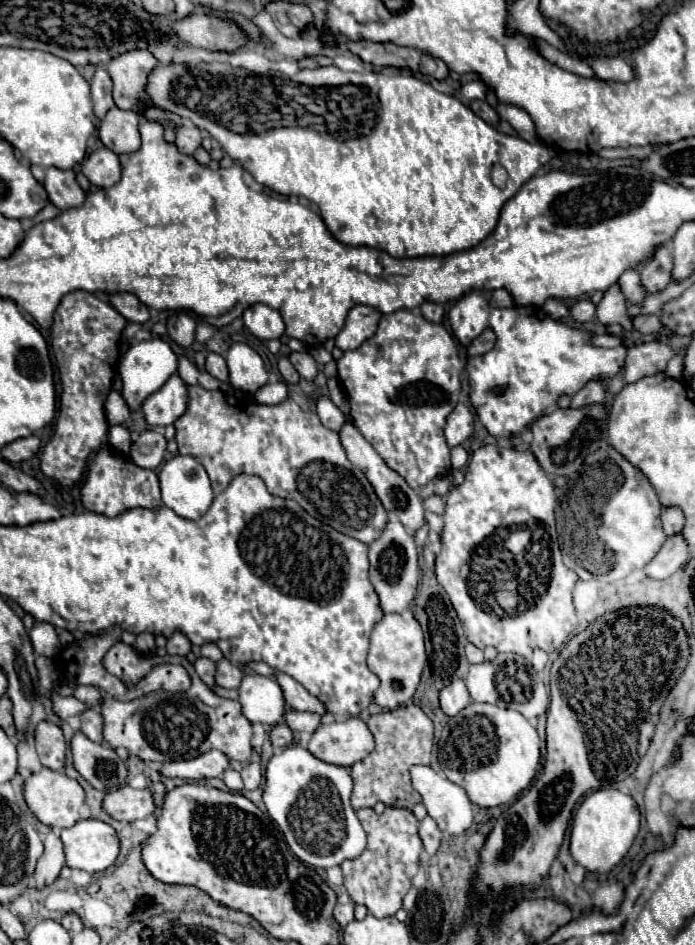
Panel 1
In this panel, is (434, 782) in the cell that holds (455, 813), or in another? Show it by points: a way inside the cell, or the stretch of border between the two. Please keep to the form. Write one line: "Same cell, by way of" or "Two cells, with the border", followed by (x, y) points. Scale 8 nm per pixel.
Same cell, by way of (452, 795)

